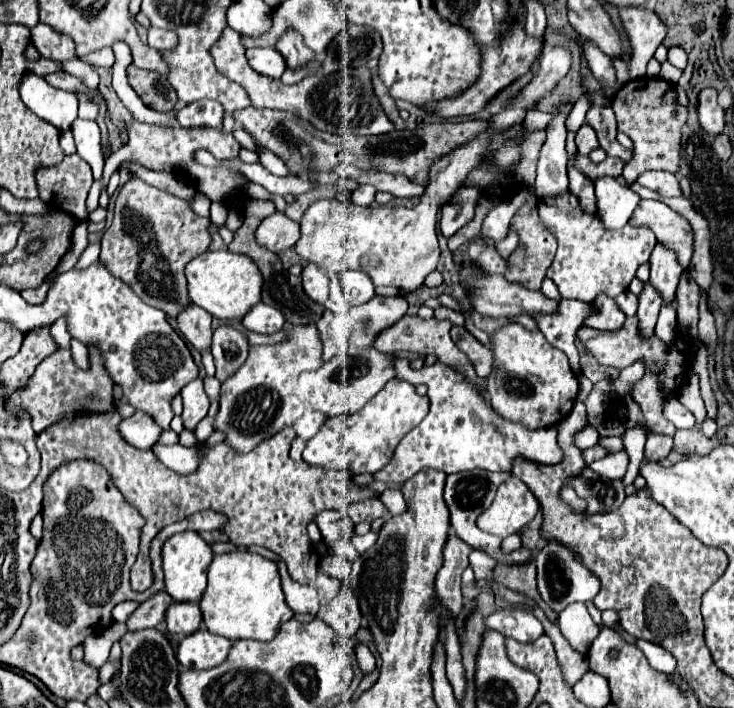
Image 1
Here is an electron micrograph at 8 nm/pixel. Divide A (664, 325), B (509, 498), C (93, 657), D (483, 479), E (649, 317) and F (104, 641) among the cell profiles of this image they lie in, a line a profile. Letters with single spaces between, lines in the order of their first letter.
A
B
C F
D
E

